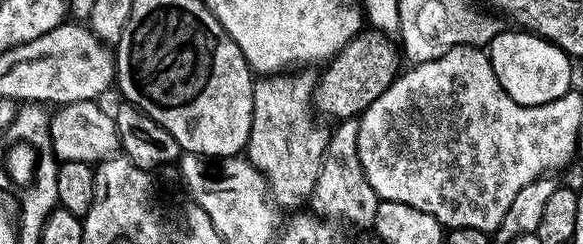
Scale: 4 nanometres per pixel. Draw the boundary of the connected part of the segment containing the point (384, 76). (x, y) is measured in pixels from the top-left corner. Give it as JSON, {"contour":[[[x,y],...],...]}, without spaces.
{"contour":[[[364,29],[344,49],[334,54],[334,58],[325,64],[326,72],[317,78],[314,86],[312,106],[319,116],[327,115],[333,121],[358,119],[362,112],[392,85],[399,72],[400,51],[395,40],[373,29]]]}

